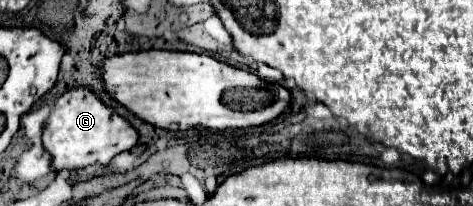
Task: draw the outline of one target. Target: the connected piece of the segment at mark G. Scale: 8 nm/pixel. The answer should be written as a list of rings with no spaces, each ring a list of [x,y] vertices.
[[[87,87],[71,89],[63,93],[43,127],[43,149],[51,155],[51,169],[63,171],[63,169],[85,169],[95,163],[107,165],[115,155],[129,151],[137,143],[137,131],[115,111],[99,101],[95,93],[91,93]]]

